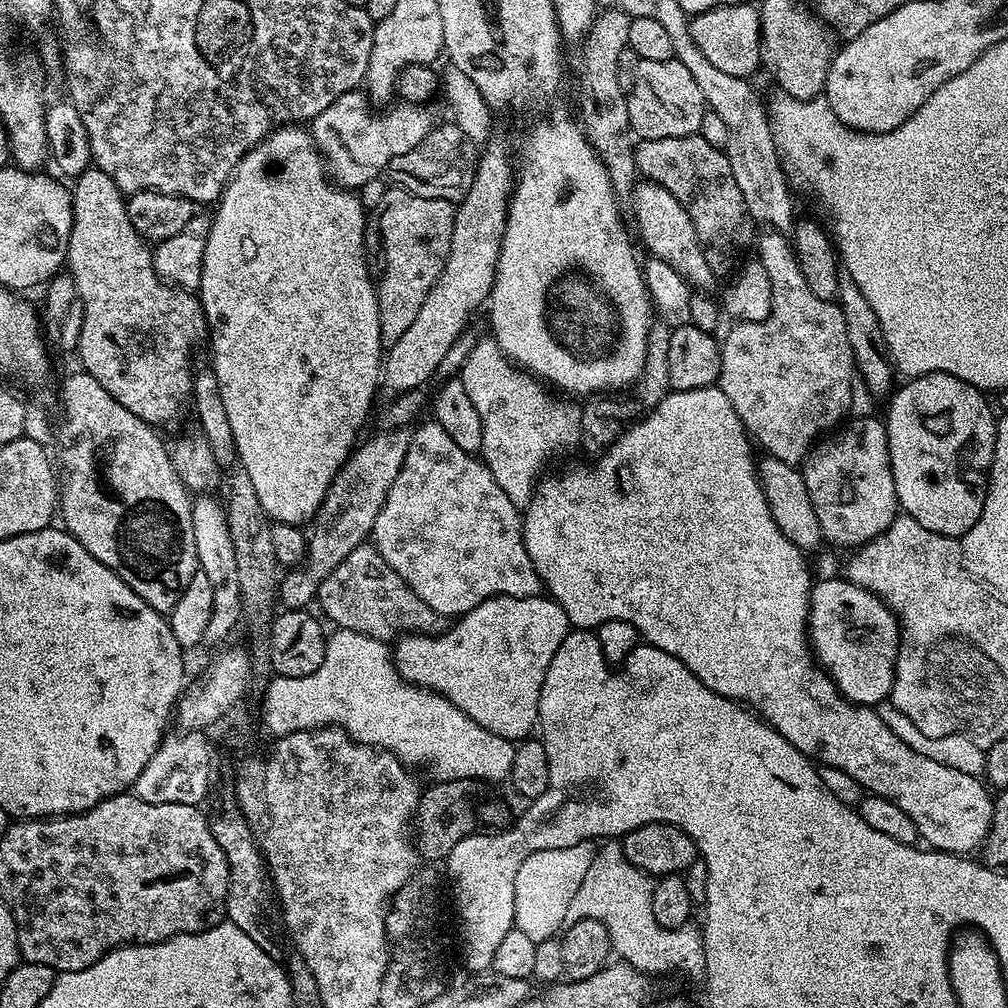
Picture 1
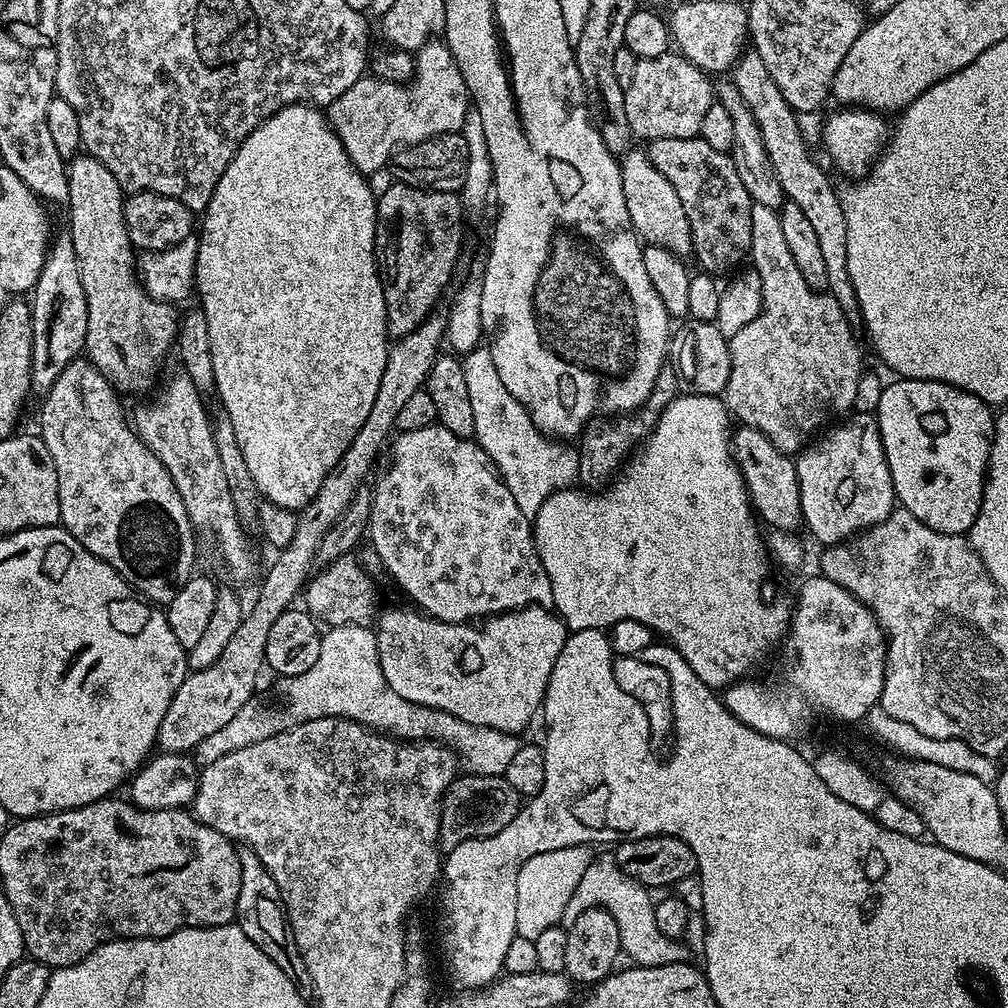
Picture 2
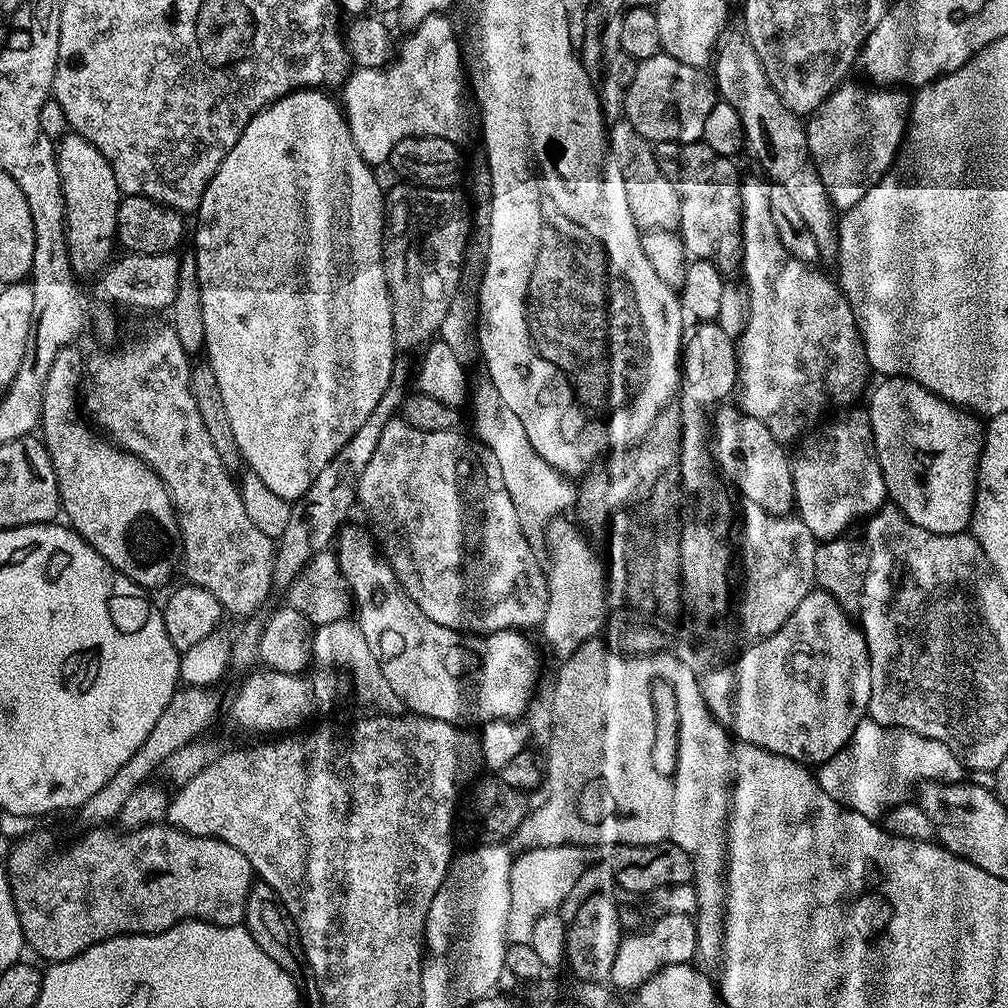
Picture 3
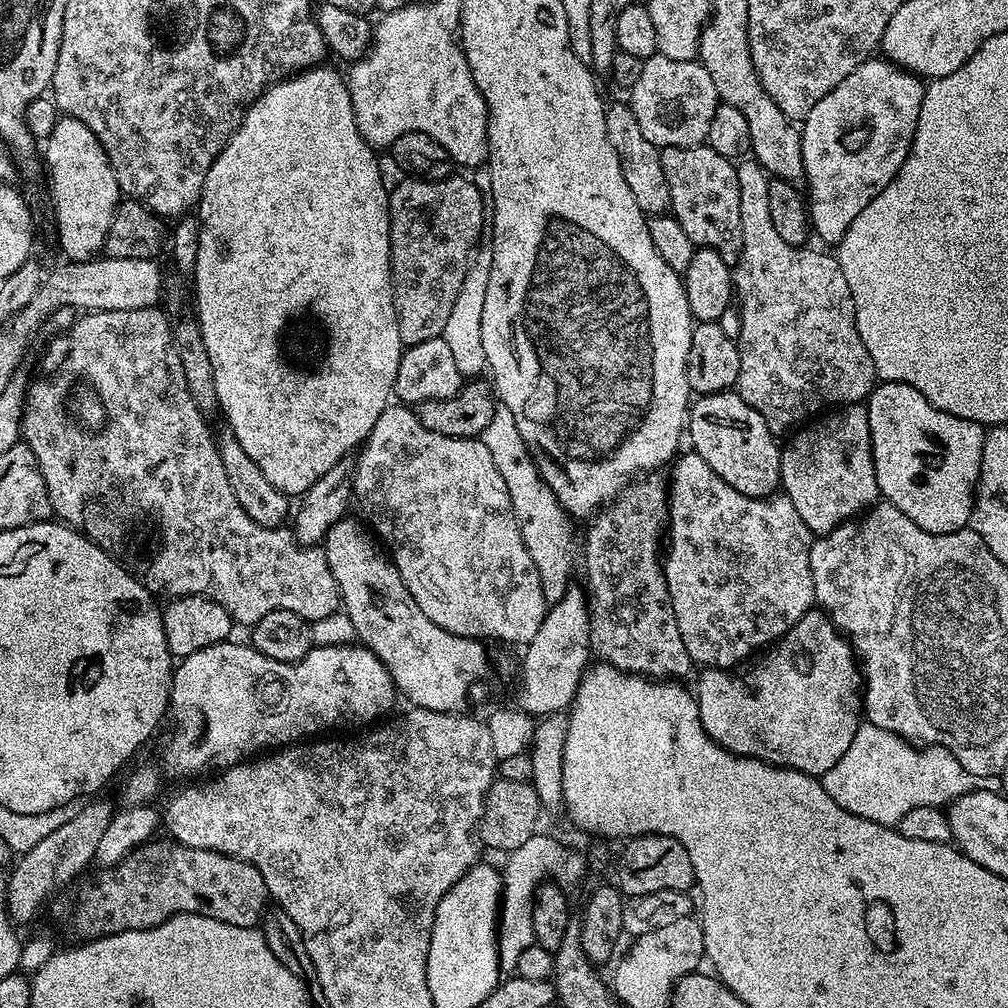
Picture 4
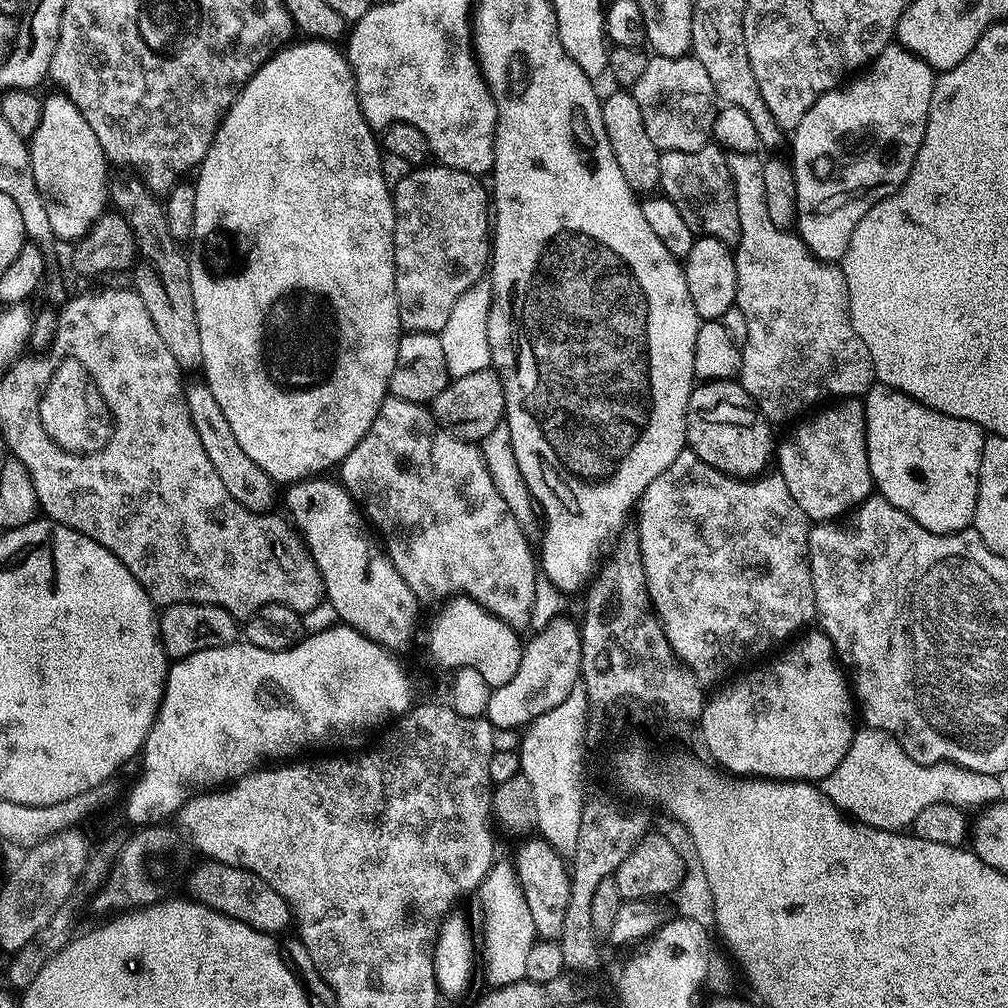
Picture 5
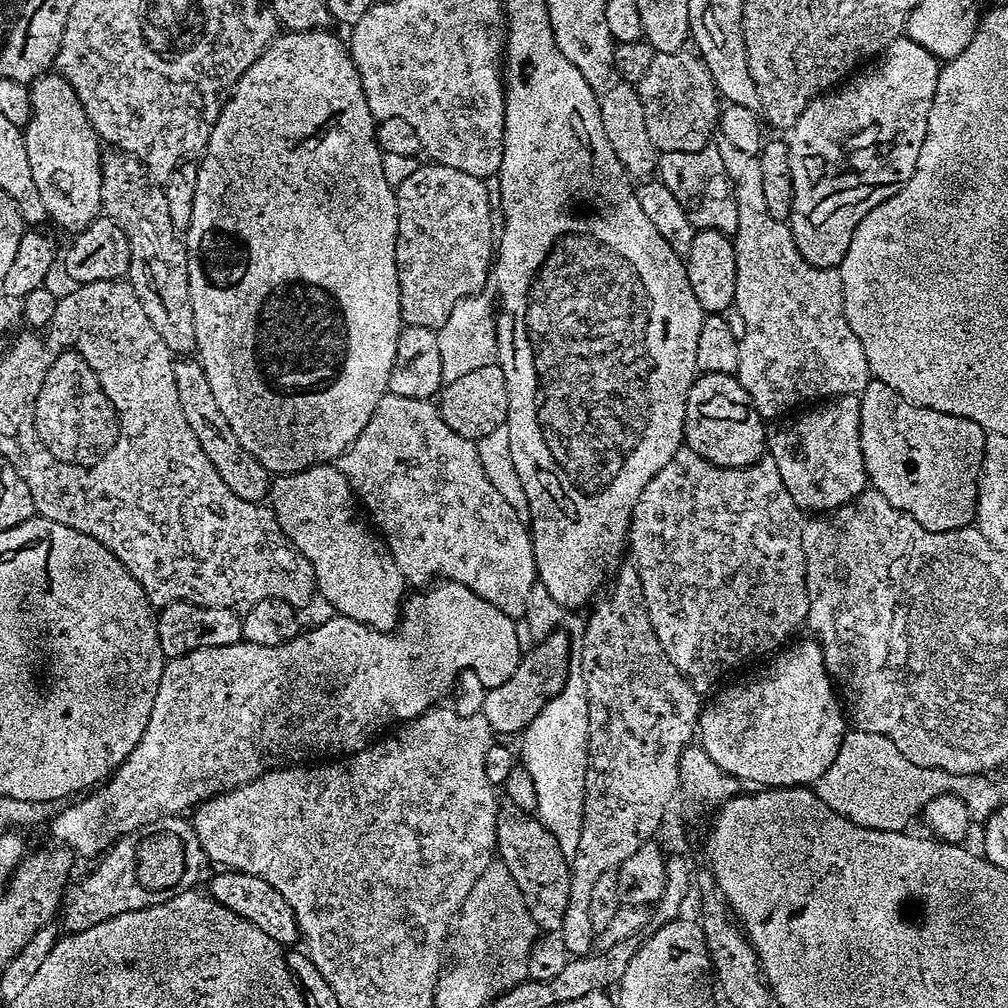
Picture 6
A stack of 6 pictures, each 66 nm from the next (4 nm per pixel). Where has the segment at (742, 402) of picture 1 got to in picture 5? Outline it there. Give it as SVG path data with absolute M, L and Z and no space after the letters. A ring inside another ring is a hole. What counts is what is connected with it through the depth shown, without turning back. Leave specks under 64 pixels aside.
M730 152L727 158L738 202L740 227L740 240L734 245L738 270L735 307L744 315L738 383L748 391L748 397L760 415L776 426L783 420L795 421L795 416L799 412L807 413L811 404L819 405L829 398L863 397L872 387L876 375L870 350L866 350L866 342L858 338L858 330L854 330L850 318L850 298L843 267L836 262L818 259L795 231L774 226L766 211L766 189L762 179L764 160L759 155Z

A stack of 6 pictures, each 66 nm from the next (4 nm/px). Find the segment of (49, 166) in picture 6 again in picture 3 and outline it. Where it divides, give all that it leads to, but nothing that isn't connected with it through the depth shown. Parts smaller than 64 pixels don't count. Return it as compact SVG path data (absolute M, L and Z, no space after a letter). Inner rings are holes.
M65 134L60 137L56 149L58 162L58 178L62 182L62 194L66 206L66 226L68 227L68 253L72 263L72 271L77 274L83 272L99 273L113 259L112 247L117 247L116 223L118 222L118 206L122 193L118 182L114 178L112 164L86 138L75 134Z

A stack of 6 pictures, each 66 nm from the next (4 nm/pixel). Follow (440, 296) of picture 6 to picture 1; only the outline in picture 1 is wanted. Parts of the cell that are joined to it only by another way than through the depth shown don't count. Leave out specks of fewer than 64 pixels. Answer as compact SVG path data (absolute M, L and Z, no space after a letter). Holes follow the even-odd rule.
M392 186L380 196L376 204L376 217L371 217L366 232L366 244L374 265L374 283L380 310L380 338L392 345L406 334L414 322L426 294L442 274L450 254L452 231L457 205L442 198L422 198L405 188Z

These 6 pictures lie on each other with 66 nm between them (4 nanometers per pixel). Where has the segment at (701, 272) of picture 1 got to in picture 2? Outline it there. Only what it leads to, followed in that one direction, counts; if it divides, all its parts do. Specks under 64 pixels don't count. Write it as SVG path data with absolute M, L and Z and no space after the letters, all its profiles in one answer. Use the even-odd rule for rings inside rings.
M640 146L629 147L619 157L620 177L622 178L622 194L626 198L626 210L632 219L632 229L641 241L657 244L674 255L688 258L693 255L690 222L686 218L686 210L682 206L682 198L674 191L674 186L666 182L659 172L658 166L650 162L647 151Z

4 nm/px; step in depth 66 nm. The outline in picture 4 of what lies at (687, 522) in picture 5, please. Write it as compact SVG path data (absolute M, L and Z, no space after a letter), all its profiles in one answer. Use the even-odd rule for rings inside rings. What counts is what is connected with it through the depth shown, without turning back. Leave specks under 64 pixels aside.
M685 452L684 457L681 455L671 465L666 551L662 556L664 584L693 665L732 670L743 665L751 657L748 656L751 652L759 653L775 644L806 613L813 611L816 595L810 570L810 550L814 534L806 522L802 522L788 496L773 494L761 498L742 494L734 490L730 482L722 482L698 453Z

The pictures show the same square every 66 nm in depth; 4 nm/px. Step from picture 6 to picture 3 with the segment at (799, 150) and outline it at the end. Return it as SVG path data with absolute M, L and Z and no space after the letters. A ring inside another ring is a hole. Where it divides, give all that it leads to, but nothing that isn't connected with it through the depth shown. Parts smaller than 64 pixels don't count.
M845 82L832 91L817 112L807 117L808 145L818 174L837 210L852 208L887 176L908 131L910 96L896 86L867 86Z

